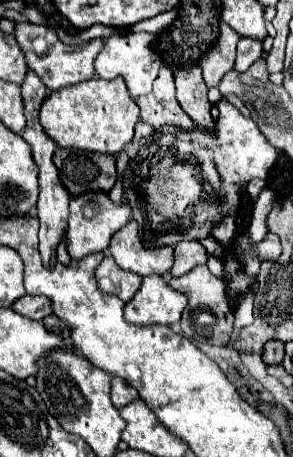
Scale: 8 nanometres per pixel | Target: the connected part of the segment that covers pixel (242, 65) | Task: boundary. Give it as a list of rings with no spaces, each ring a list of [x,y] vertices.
[[[240,38],[238,42],[238,54],[236,54],[236,72],[246,72],[256,60],[262,56],[262,44],[252,38]]]

